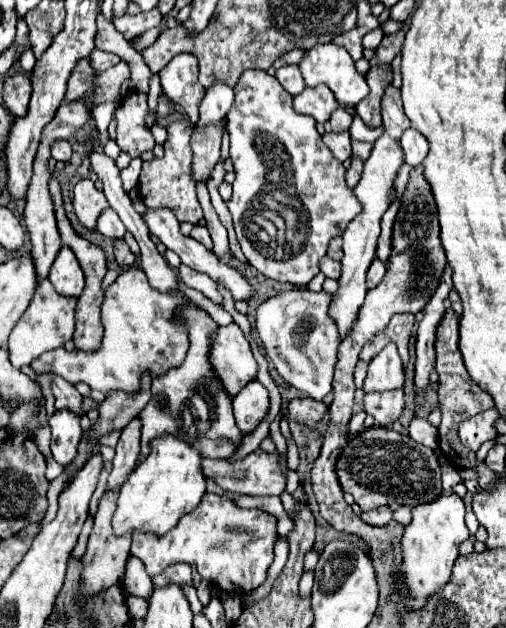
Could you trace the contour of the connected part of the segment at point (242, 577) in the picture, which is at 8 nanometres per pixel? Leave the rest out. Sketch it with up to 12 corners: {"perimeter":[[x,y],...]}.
{"perimeter":[[205,494],[165,536],[133,534],[149,576],[175,562],[247,594],[275,558],[275,516]]}

